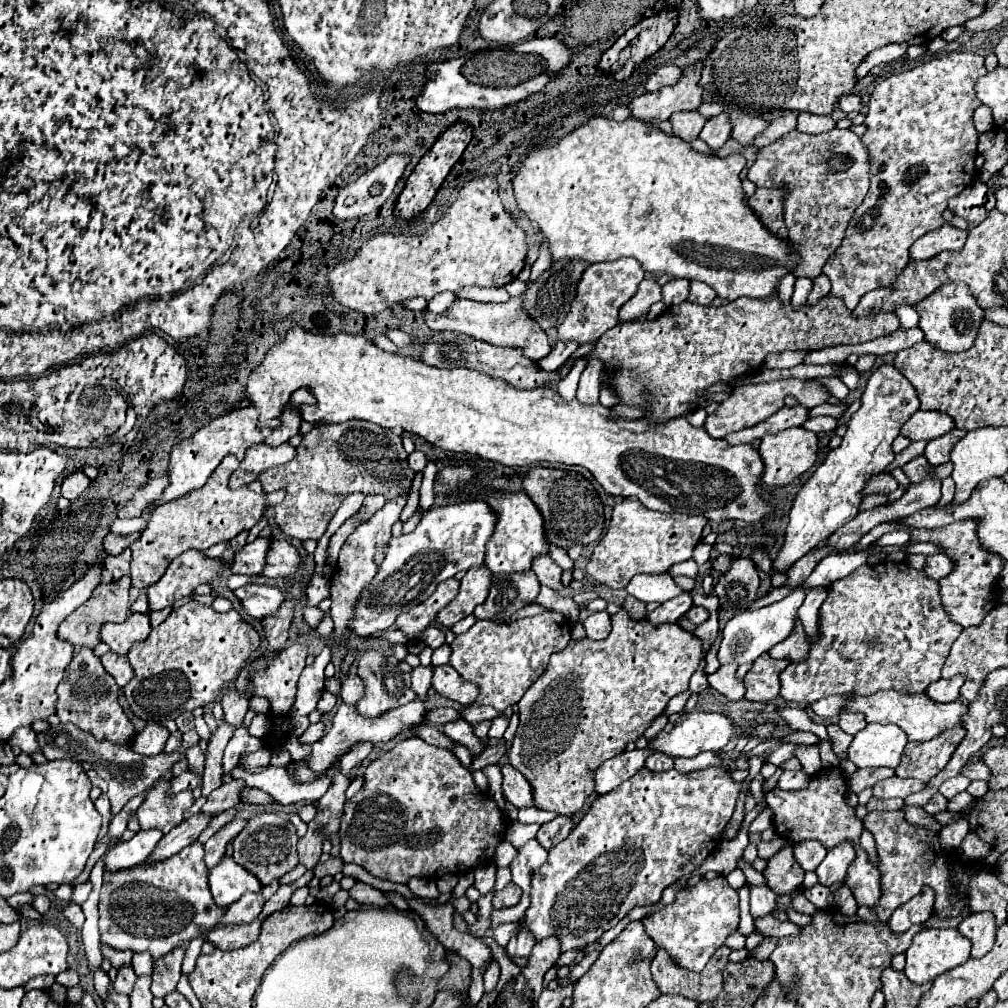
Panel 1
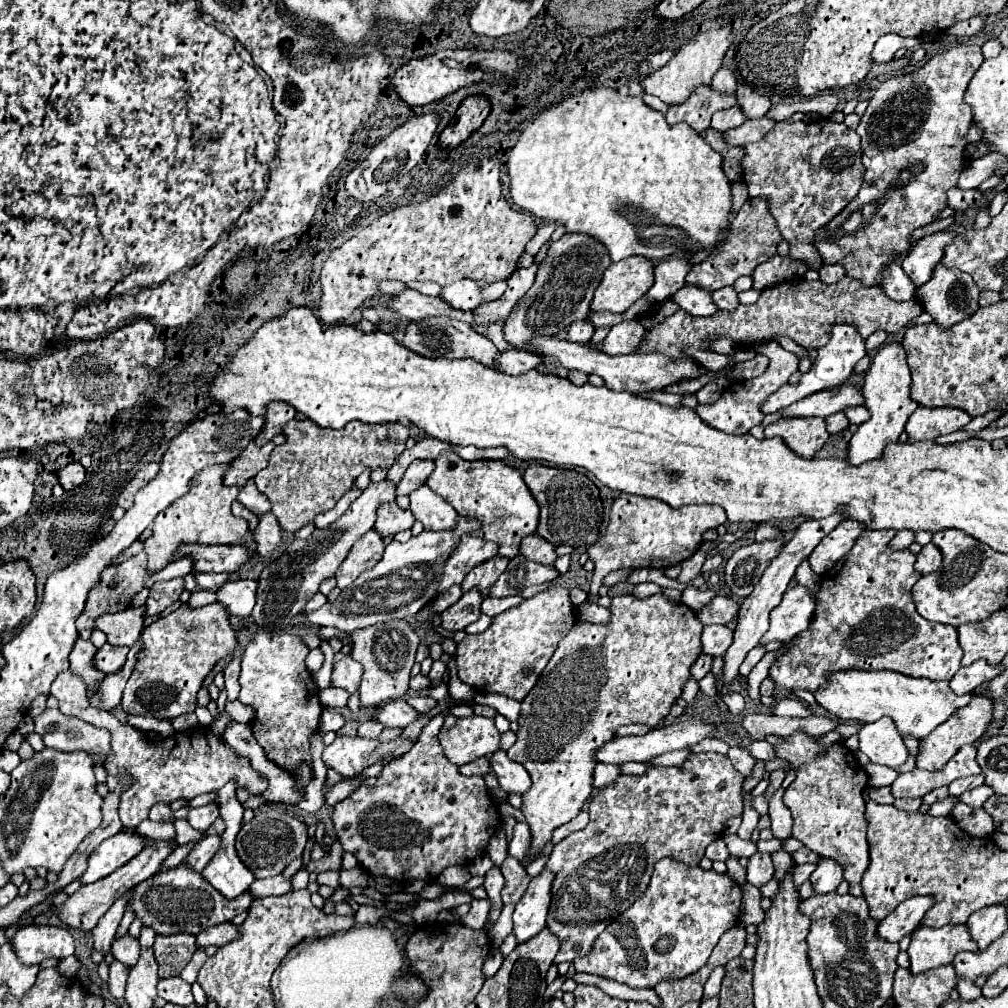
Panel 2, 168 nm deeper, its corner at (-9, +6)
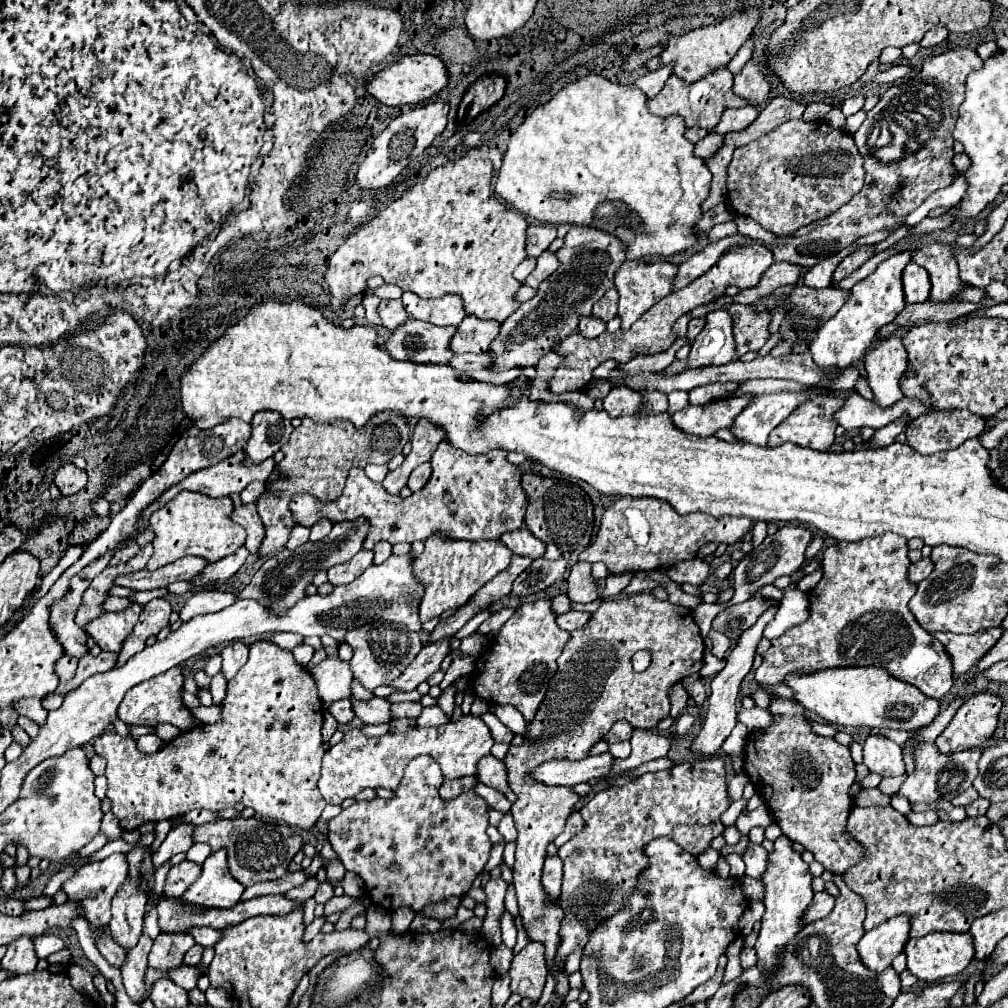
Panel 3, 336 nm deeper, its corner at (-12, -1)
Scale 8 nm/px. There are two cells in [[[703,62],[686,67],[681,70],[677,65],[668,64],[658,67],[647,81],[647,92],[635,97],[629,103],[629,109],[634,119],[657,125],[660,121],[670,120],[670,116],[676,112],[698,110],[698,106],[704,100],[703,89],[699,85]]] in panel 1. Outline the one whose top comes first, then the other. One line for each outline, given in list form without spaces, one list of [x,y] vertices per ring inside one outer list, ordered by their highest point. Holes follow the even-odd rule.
[[[703,62],[686,67],[683,77],[674,86],[665,86],[656,92],[646,92],[629,103],[634,119],[657,125],[670,120],[676,112],[698,110],[704,100],[703,89],[699,85]]]
[[[668,64],[658,67],[647,81],[647,92],[660,91],[665,86],[674,86],[681,77],[683,77],[683,70],[677,65]]]

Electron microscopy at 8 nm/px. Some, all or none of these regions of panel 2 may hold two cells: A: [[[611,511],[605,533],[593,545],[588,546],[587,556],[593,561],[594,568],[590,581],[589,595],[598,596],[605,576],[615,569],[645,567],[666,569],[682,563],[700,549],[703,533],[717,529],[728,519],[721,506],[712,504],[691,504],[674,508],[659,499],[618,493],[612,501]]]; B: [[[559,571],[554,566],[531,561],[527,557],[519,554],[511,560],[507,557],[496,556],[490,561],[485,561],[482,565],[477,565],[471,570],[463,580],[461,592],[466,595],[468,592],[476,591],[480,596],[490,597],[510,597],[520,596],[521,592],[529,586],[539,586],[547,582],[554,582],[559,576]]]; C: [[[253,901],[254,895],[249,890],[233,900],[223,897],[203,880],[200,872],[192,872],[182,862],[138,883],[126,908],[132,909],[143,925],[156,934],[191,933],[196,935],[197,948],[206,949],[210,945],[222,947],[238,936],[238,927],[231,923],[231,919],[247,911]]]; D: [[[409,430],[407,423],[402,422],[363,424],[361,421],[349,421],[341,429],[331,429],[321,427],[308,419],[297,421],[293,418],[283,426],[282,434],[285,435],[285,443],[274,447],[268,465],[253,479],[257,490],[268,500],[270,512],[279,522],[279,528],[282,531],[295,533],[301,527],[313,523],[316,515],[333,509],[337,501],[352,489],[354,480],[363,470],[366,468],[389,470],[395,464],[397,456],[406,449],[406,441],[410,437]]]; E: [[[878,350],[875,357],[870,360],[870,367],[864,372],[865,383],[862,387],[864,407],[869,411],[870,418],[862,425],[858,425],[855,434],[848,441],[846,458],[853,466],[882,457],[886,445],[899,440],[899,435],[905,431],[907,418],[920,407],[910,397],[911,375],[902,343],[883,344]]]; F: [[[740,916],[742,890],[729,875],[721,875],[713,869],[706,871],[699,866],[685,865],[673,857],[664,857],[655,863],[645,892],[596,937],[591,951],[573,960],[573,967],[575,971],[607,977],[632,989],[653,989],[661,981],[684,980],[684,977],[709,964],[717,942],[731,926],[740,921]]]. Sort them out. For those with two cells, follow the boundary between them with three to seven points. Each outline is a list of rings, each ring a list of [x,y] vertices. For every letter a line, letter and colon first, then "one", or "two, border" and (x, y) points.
A: one
B: two, border (509, 560), (498, 579), (490, 587), (490, 595)
C: two, border (230, 922), (222, 922), (204, 928), (196, 936)
D: one
E: one
F: one

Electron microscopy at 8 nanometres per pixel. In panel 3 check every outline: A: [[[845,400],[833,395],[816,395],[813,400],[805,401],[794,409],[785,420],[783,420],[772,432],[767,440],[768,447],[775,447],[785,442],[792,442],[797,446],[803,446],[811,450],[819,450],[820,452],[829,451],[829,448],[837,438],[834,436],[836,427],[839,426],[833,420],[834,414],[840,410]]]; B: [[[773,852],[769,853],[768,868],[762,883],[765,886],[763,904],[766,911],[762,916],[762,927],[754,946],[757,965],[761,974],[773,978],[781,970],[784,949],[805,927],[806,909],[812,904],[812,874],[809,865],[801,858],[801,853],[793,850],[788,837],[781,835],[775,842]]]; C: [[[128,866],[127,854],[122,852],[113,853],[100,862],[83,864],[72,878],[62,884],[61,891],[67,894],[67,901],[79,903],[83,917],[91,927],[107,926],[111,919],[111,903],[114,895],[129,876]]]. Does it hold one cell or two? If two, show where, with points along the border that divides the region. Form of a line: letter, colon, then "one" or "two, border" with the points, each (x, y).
A: one
B: one
C: one

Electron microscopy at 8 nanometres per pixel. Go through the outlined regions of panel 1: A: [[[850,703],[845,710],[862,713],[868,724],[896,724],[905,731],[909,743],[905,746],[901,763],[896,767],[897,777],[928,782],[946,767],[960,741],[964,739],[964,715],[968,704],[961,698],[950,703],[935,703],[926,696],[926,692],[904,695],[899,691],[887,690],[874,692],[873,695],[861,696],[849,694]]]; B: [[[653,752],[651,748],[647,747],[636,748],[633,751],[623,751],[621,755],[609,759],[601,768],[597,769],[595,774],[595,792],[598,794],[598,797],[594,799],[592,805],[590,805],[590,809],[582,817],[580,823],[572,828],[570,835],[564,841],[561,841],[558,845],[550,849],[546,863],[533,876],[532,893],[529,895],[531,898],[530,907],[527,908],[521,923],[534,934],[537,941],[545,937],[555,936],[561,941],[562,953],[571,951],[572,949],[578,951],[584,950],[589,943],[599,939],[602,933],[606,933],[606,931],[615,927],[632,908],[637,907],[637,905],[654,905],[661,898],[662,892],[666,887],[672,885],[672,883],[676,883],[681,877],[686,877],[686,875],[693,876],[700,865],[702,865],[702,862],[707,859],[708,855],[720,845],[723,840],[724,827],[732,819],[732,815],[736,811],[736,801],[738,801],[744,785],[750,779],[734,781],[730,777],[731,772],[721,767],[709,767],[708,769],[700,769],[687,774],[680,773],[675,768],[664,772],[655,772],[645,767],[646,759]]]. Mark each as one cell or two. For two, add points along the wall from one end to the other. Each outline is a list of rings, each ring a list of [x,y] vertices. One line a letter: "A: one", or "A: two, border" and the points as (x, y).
A: two, border (962, 727), (958, 726), (944, 730), (929, 741), (909, 742)
B: two, border (644, 766), (609, 791), (598, 794)

